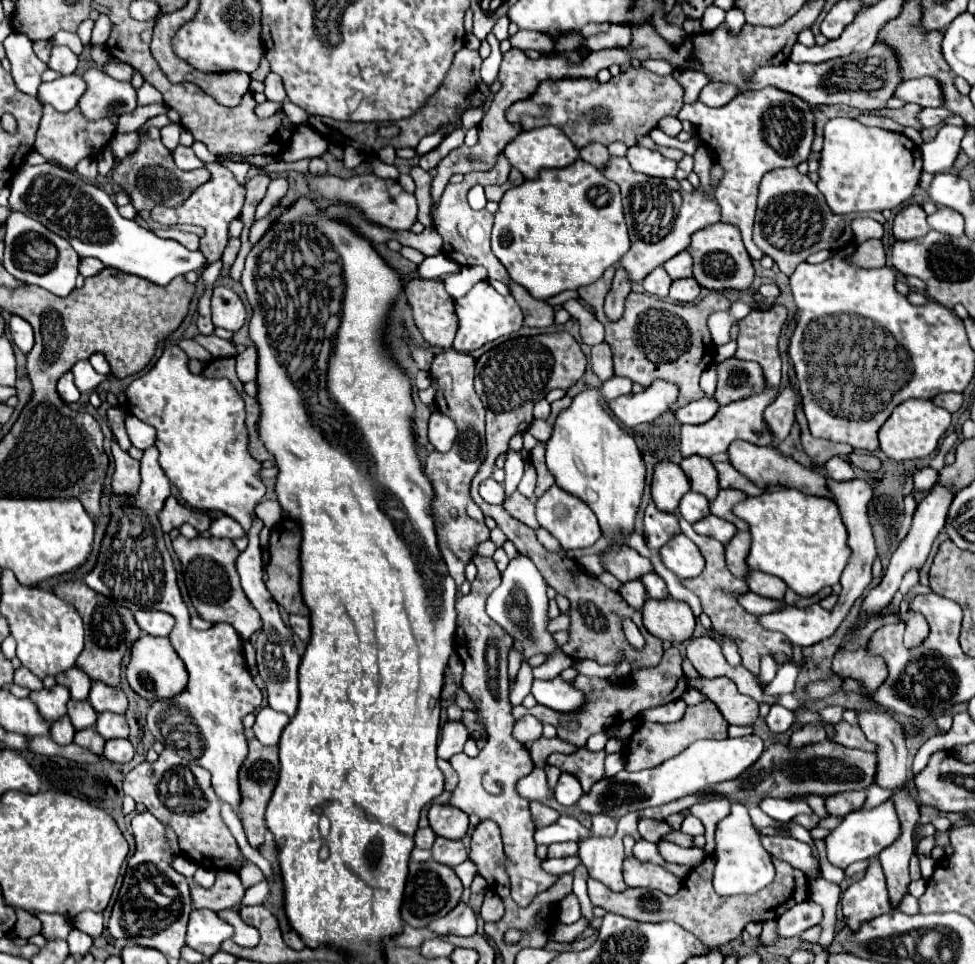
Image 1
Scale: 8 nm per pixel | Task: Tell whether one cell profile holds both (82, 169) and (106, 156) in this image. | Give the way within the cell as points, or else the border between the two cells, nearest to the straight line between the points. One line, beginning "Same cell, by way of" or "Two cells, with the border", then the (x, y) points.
Two cells, with the border (95, 157), (95, 159), (97, 160), (97, 169), (100, 178)

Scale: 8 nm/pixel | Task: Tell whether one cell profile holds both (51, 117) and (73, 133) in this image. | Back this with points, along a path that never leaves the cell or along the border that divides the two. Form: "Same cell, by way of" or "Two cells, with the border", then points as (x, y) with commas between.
Same cell, by way of (59, 129)

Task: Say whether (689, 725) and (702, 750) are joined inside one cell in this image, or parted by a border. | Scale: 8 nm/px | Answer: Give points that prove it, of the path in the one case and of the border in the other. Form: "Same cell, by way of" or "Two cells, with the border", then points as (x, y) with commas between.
Two cells, with the border (650, 768), (659, 766), (662, 762), (678, 756), (695, 741), (720, 741), (728, 737)

